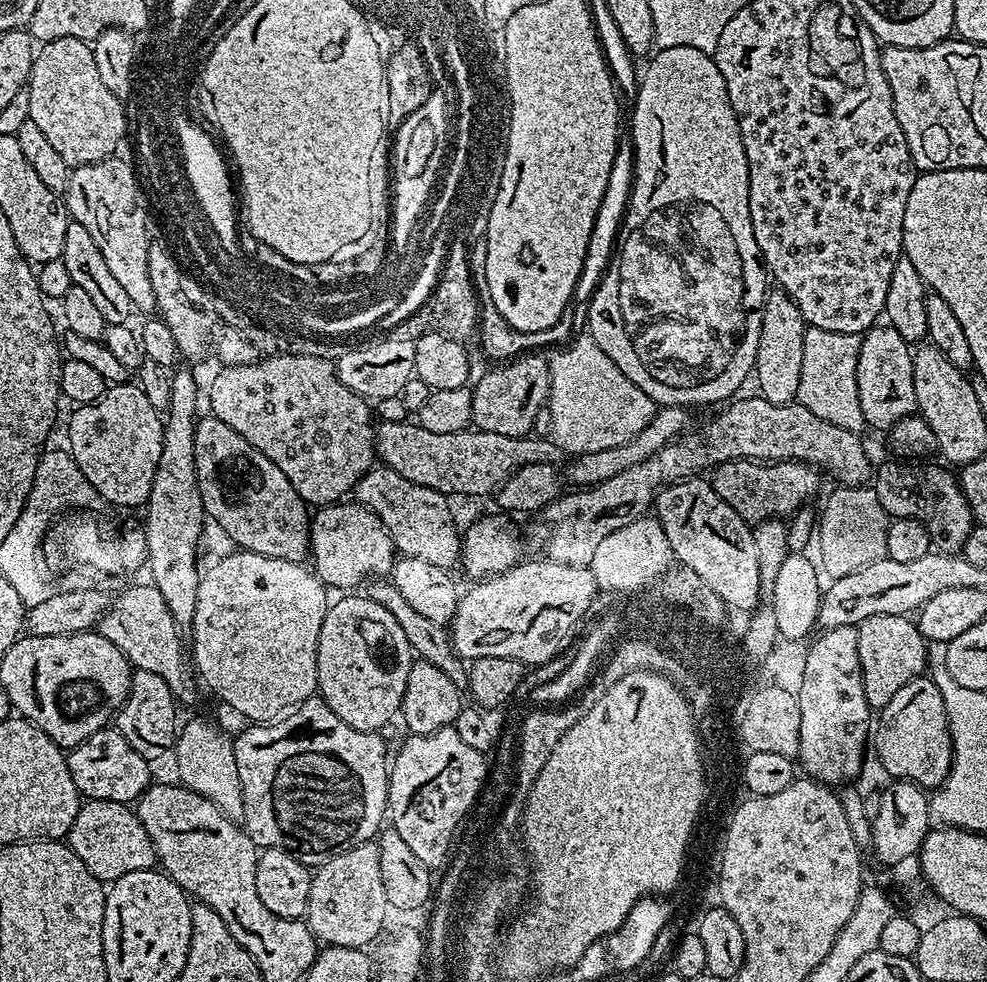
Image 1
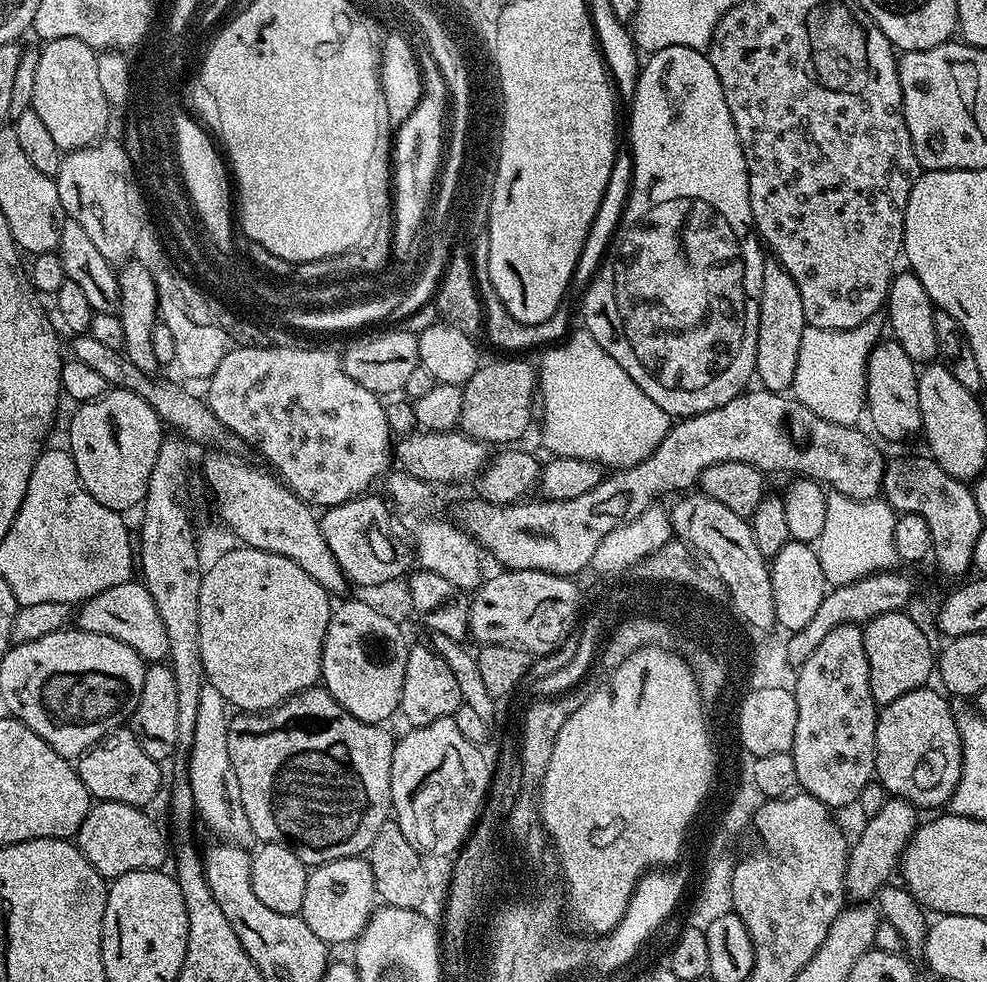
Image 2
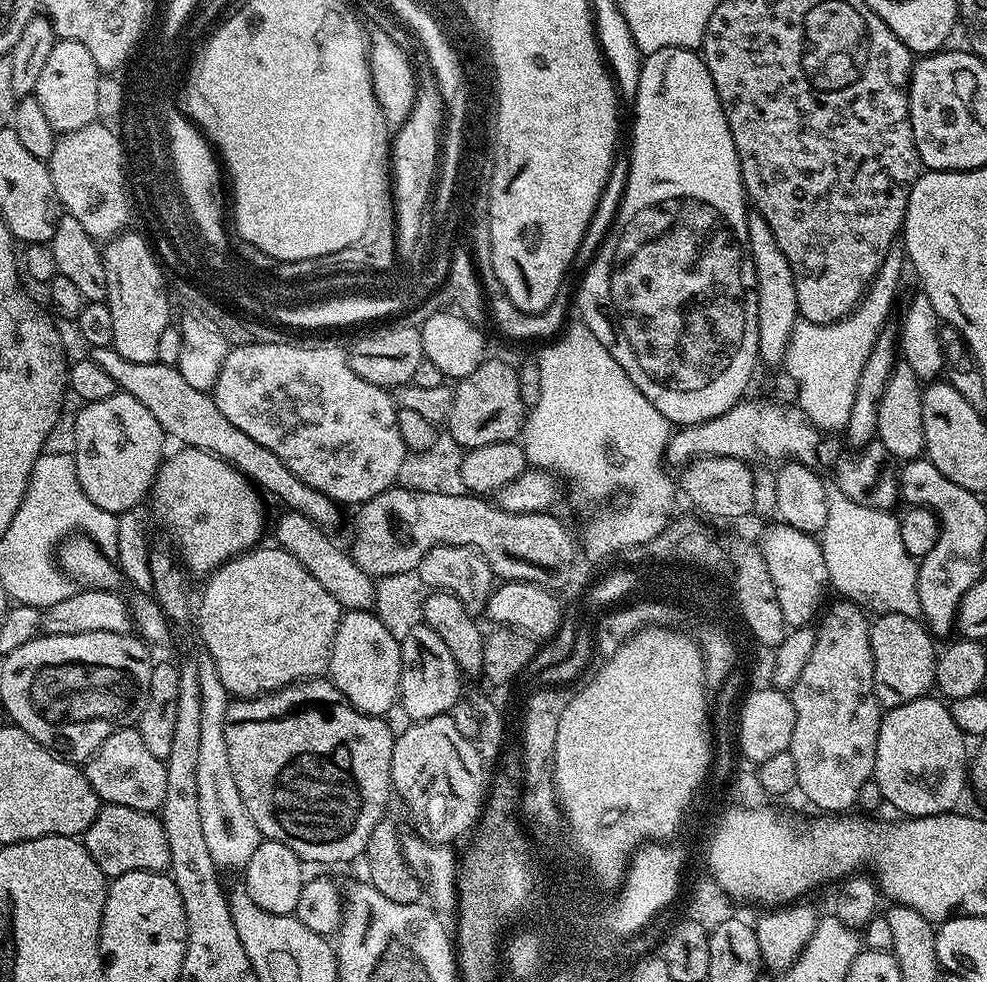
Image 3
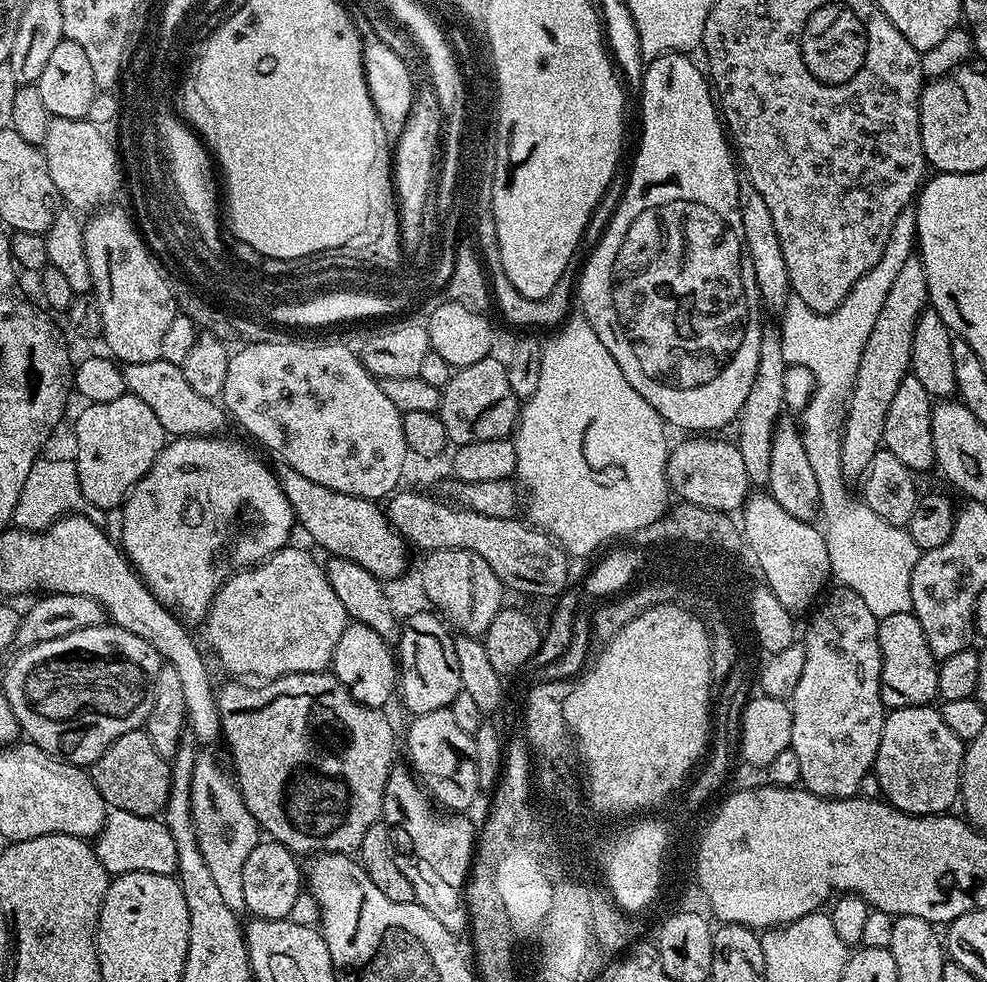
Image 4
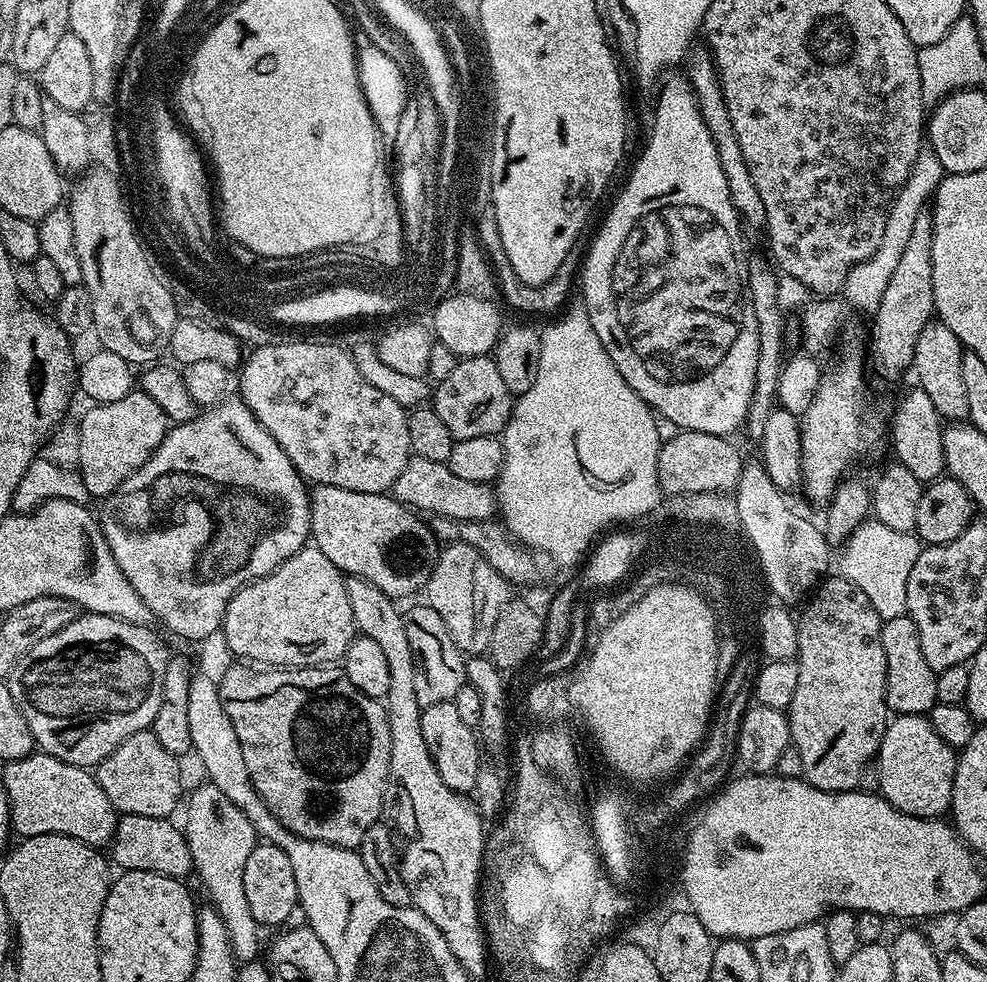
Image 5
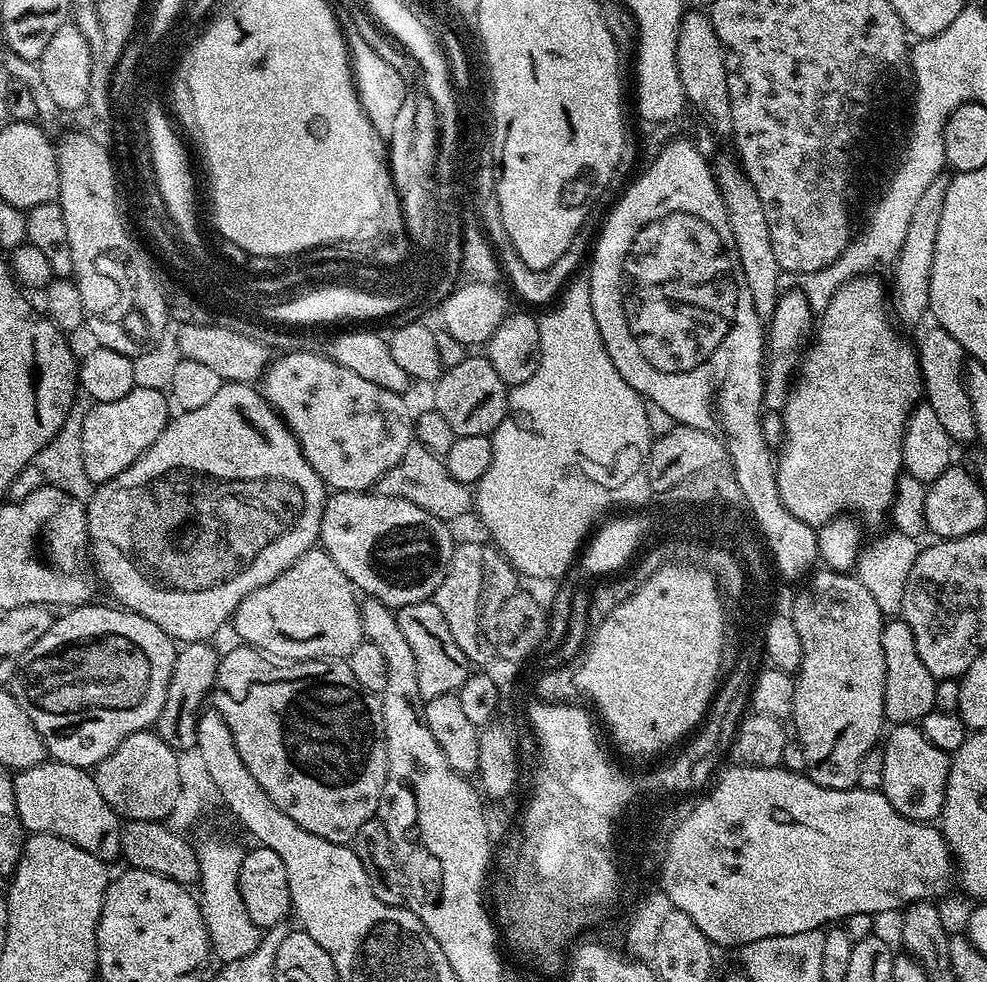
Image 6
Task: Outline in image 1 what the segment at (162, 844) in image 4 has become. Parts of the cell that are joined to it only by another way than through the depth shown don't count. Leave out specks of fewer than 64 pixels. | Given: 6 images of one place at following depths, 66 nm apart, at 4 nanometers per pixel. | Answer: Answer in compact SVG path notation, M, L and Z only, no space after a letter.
M85 799L78 810L78 818L74 818L74 826L70 826L66 843L82 858L82 866L102 882L117 880L134 870L156 868L158 864L146 826L142 826L129 805L118 802Z

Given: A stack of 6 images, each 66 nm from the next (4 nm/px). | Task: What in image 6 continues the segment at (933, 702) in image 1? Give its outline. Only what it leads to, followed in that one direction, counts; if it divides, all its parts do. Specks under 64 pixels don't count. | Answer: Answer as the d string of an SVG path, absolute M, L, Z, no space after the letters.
M898 724L891 731L882 744L885 762L882 771L884 797L890 806L894 806L894 810L898 810L898 814L906 818L917 822L935 821L944 805L949 753L938 750L938 746L927 741L926 734L922 734L916 724Z

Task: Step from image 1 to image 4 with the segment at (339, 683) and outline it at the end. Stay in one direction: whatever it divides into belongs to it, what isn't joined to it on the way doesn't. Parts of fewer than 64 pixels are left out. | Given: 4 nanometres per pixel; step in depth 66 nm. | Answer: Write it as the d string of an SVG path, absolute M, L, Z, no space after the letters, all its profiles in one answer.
M349 623L347 630L338 640L338 646L332 655L331 671L350 690L350 694L358 702L371 708L383 709L384 703L396 696L398 692L398 660L394 648L389 641L382 638L370 626Z

